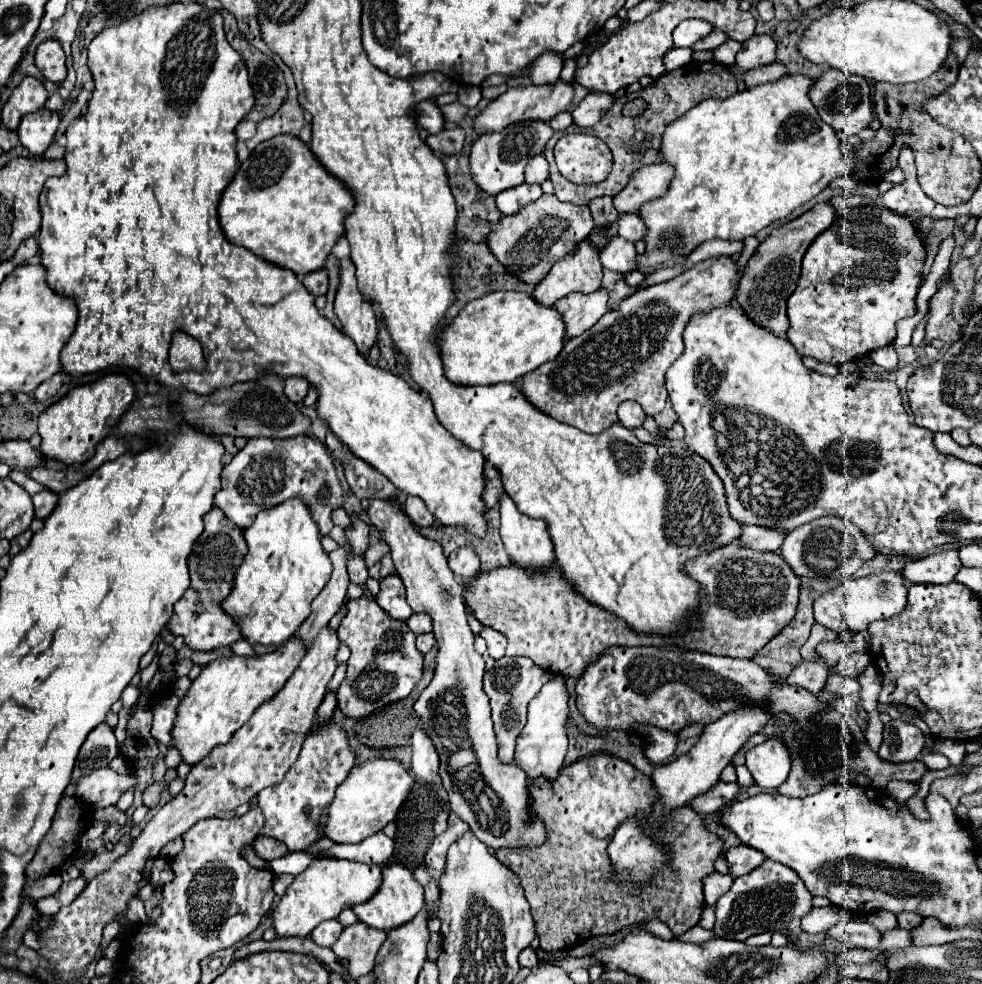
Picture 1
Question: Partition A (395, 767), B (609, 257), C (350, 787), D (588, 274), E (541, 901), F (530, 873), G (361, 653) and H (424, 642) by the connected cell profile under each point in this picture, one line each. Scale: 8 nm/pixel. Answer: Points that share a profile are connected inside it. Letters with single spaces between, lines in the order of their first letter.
A C
B
D
E F
G
H

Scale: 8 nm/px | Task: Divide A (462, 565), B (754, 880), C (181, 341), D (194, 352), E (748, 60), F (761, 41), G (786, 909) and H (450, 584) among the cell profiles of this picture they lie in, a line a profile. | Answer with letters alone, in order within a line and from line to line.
A
B G
C D
E F
H

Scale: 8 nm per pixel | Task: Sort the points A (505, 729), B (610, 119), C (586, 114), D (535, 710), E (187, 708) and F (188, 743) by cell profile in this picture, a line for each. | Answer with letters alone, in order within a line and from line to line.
A
B
C
D
E F

